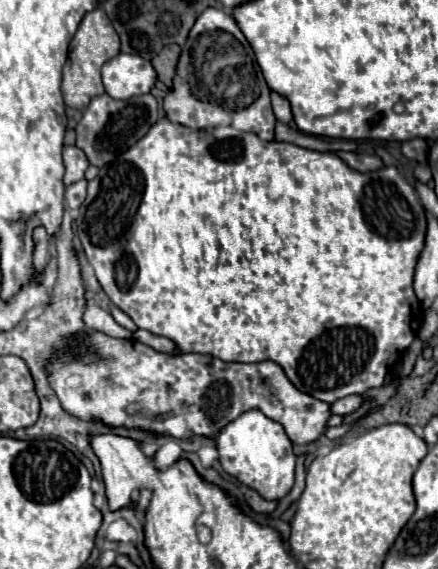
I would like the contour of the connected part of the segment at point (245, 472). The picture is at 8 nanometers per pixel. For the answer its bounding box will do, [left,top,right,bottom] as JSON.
[216,411,296,501]

